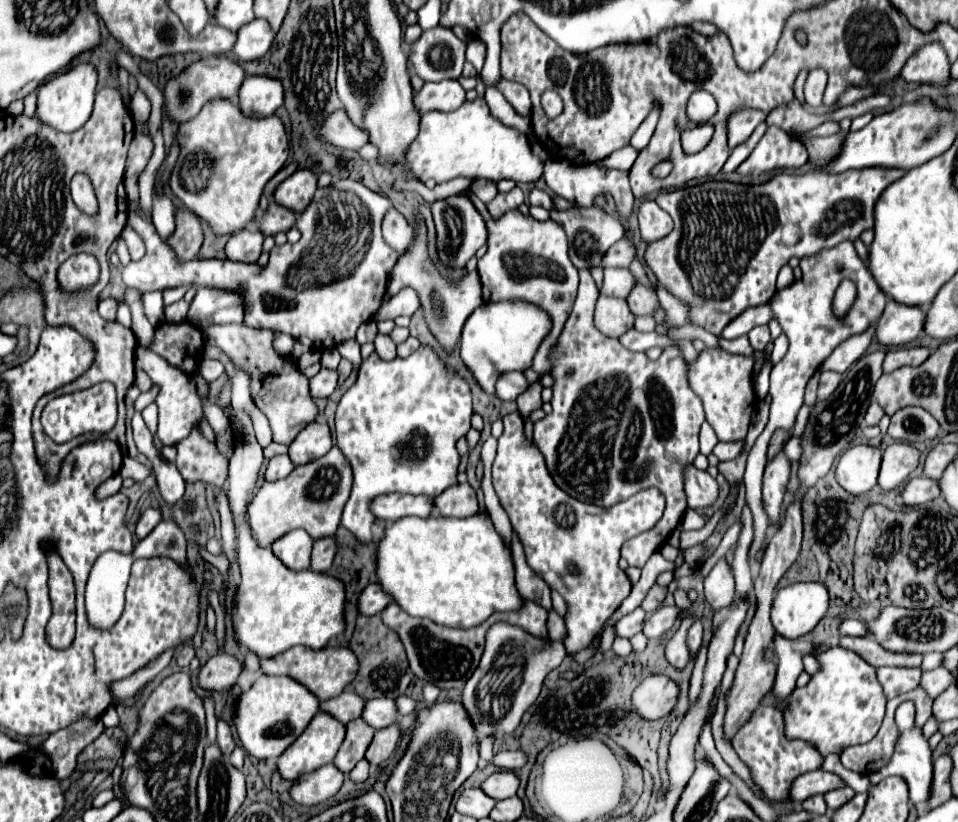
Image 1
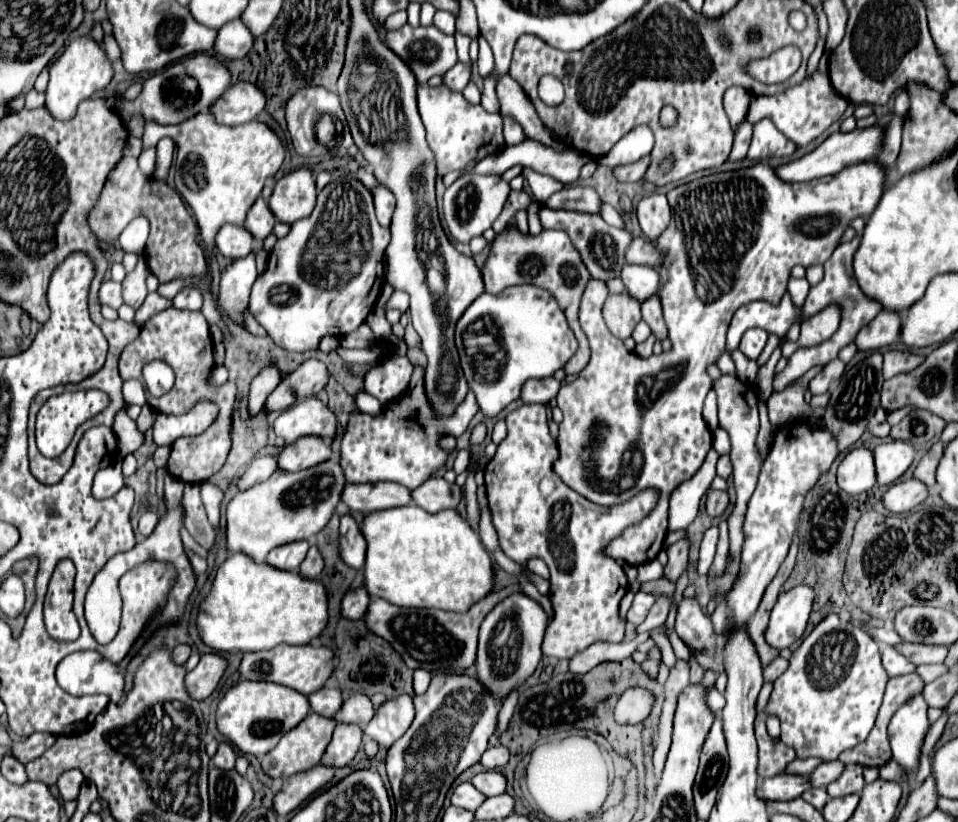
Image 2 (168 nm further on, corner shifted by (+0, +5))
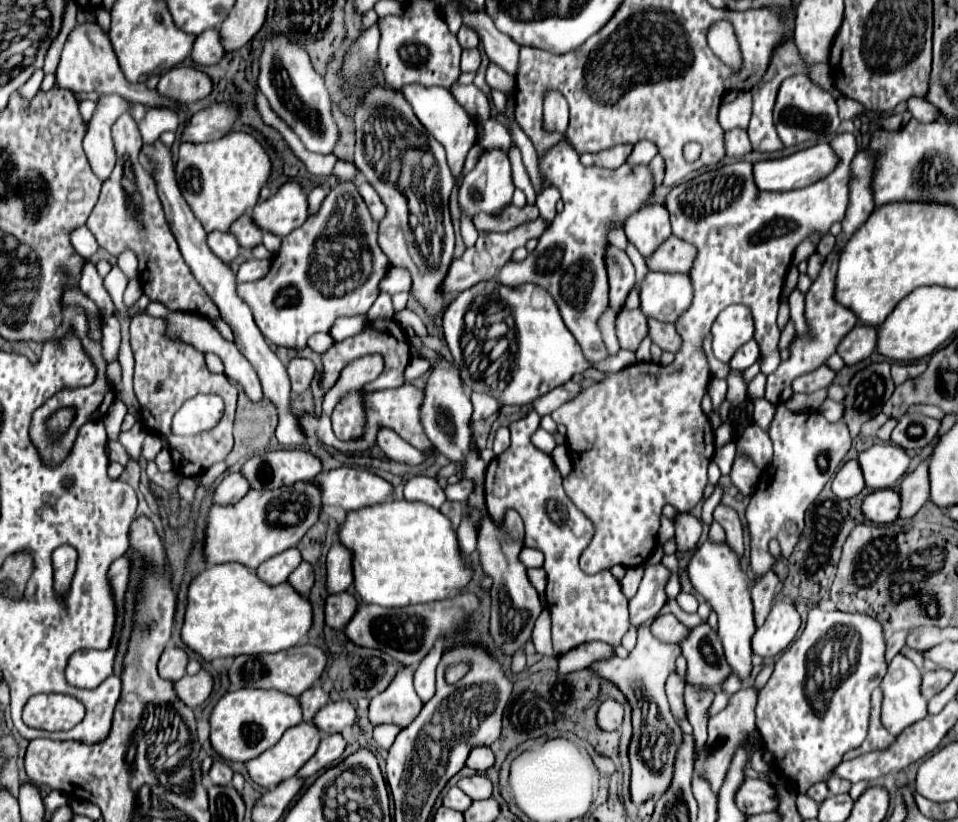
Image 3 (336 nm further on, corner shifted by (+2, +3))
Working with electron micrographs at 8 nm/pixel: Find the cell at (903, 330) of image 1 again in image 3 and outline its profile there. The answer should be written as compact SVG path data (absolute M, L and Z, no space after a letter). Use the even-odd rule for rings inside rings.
M858 323L836 347L836 353L846 365L860 363L876 349L876 329Z

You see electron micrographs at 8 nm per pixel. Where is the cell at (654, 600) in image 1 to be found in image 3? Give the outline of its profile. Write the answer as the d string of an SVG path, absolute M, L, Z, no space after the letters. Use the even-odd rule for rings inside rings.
M676 513L674 517L676 527L676 541L680 551L694 549L700 535L702 535L702 523L694 513Z

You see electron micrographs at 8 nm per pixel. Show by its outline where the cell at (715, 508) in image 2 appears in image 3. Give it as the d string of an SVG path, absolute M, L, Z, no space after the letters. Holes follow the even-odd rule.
M718 505L714 511L714 519L724 527L726 531L726 541L730 543L730 547L744 555L744 525L738 517L738 513L732 507L726 505Z

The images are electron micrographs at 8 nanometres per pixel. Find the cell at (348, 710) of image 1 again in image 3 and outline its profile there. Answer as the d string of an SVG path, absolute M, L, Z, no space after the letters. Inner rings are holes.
M312 685L310 689L306 689L300 695L300 705L304 711L304 721L312 721L314 713L318 713L318 709L322 709L328 703L328 693L320 687L320 685Z

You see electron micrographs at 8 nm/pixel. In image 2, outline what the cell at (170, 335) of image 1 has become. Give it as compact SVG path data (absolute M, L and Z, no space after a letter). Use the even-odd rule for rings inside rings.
M170 307L170 309L154 315L152 319L148 319L140 329L138 339L124 349L122 359L120 359L122 361L120 375L124 379L136 377L142 381L144 379L142 367L144 367L144 363L150 363L152 359L164 359L168 365L172 365L172 369L176 373L176 383L174 383L174 391L170 391L162 397L152 397L150 393L146 393L146 401L150 407L156 407L156 411L190 411L202 399L208 399L220 407L220 431L208 431L208 435L210 435L210 469L204 467L206 463L202 463L206 459L196 459L196 461L200 461L200 467L192 469L192 475L176 475L186 483L208 481L212 475L216 475L222 469L222 465L226 463L228 451L230 451L230 417L234 411L236 387L232 383L226 383L220 389L212 389L206 383L208 373L214 367L214 359L212 359L210 325L204 319L204 315L200 311Z

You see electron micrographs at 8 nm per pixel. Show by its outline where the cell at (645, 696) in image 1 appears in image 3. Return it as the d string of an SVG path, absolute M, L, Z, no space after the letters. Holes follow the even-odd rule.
M606 699L596 715L596 723L602 731L616 731L622 725L622 705L614 699Z

